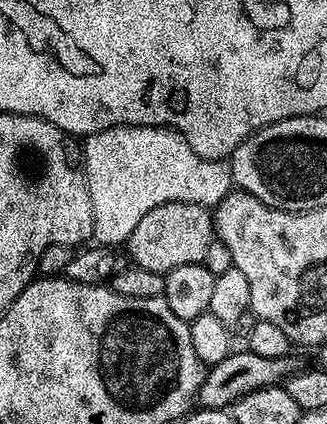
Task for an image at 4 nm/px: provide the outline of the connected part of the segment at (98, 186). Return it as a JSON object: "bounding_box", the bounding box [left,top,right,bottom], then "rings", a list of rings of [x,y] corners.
{"bounding_box":[82,128,233,246],"rings":[[[107,128],[87,137],[82,144],[84,176],[88,180],[90,202],[92,203],[92,240],[100,246],[127,245],[134,226],[142,222],[142,217],[150,214],[154,206],[166,202],[190,202],[211,209],[220,204],[222,198],[233,191],[231,167],[223,160],[202,158],[190,150],[190,146],[170,128]]]}

